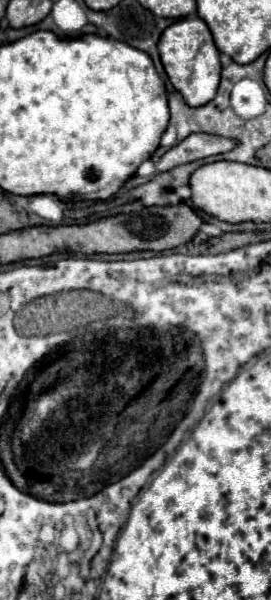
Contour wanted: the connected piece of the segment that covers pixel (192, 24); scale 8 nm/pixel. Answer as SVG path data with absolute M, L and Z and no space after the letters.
M185 17L175 21L163 31L157 47L163 67L169 75L169 81L183 95L189 107L201 107L215 97L221 81L221 61L219 61L219 49L215 47L213 35L209 33L209 27L205 25L203 19Z

